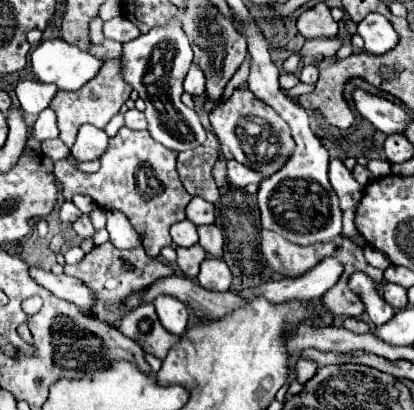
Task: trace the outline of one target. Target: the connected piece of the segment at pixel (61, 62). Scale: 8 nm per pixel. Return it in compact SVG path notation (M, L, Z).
M61 37L43 39L31 53L31 69L33 69L35 77L43 83L55 83L59 89L65 89L65 91L81 89L89 79L93 79L99 73L101 67L103 67L101 57L81 51L77 45L71 45Z

